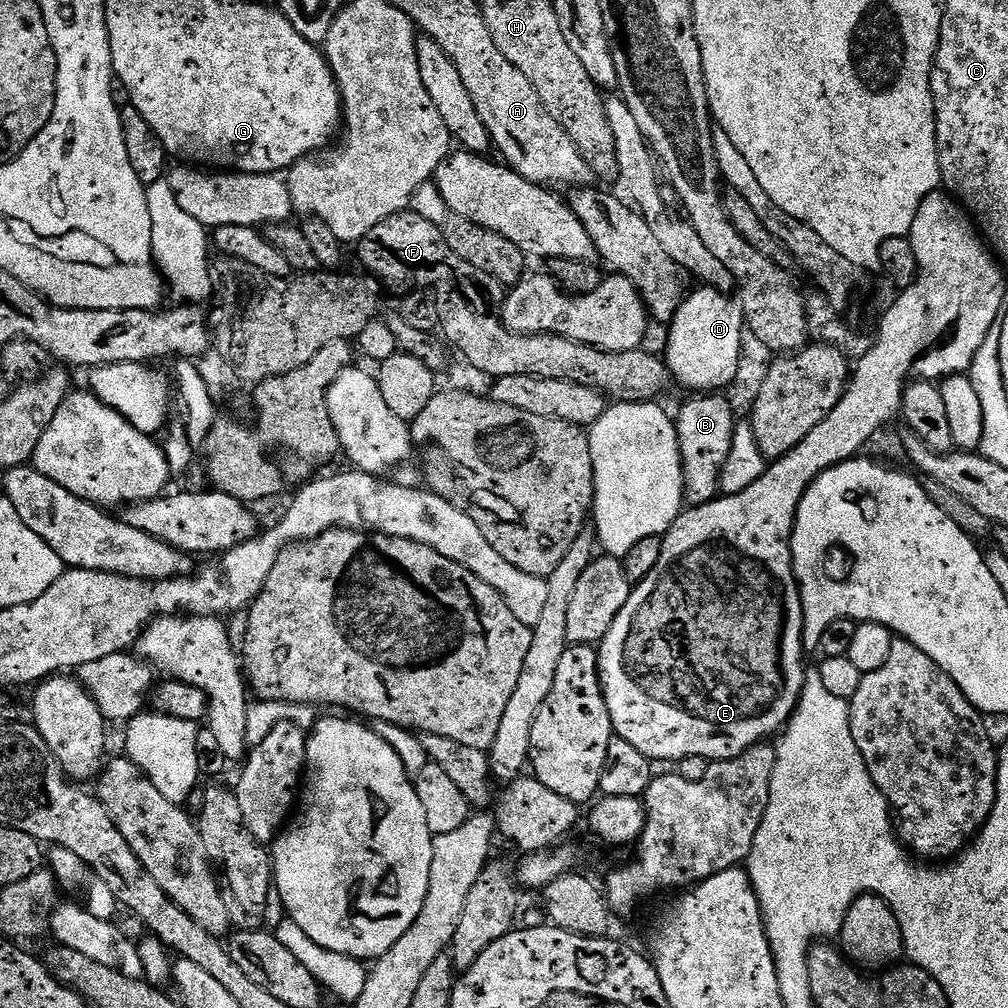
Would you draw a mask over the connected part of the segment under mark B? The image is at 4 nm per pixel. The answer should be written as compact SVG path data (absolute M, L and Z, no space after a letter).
M704 394L690 399L676 414L674 423L683 460L685 501L696 507L719 495L722 472L731 452L738 418L725 395Z

